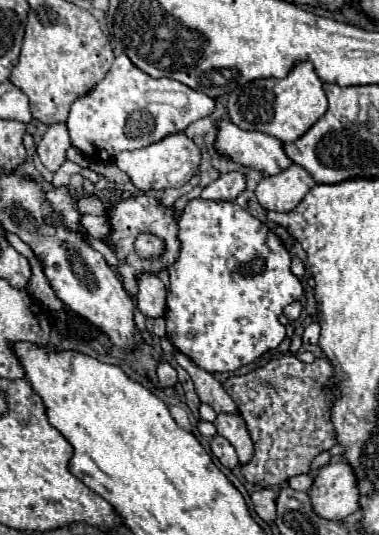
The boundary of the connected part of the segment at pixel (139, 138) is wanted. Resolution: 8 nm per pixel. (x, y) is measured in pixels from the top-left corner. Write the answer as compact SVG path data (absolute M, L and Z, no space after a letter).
M120 54L110 72L86 96L78 98L68 114L72 146L90 162L114 160L124 150L140 150L162 138L182 132L188 124L210 116L214 100L172 78L150 78L136 68L126 54Z

